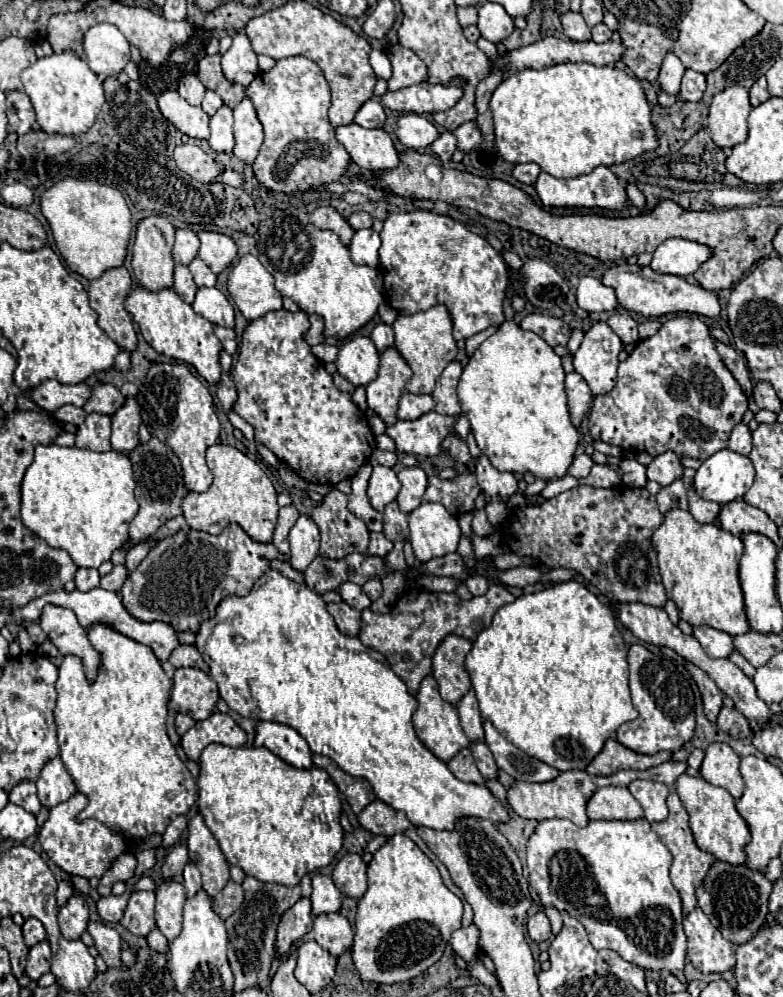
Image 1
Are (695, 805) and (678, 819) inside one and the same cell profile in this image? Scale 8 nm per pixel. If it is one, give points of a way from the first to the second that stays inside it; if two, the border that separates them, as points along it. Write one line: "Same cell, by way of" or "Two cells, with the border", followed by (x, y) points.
Two cells, with the border (672, 791), (678, 794), (682, 805), (684, 805), (688, 812), (689, 826), (696, 845), (702, 851), (714, 855), (717, 860)

